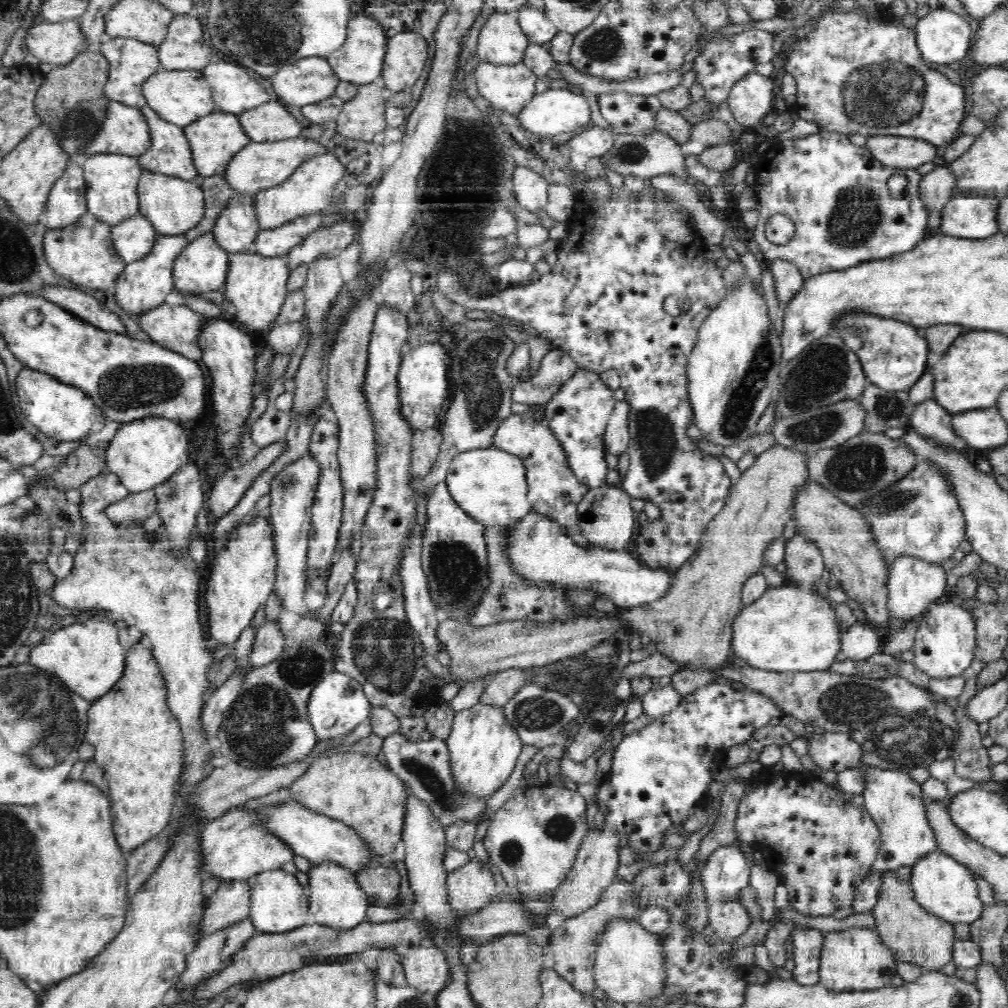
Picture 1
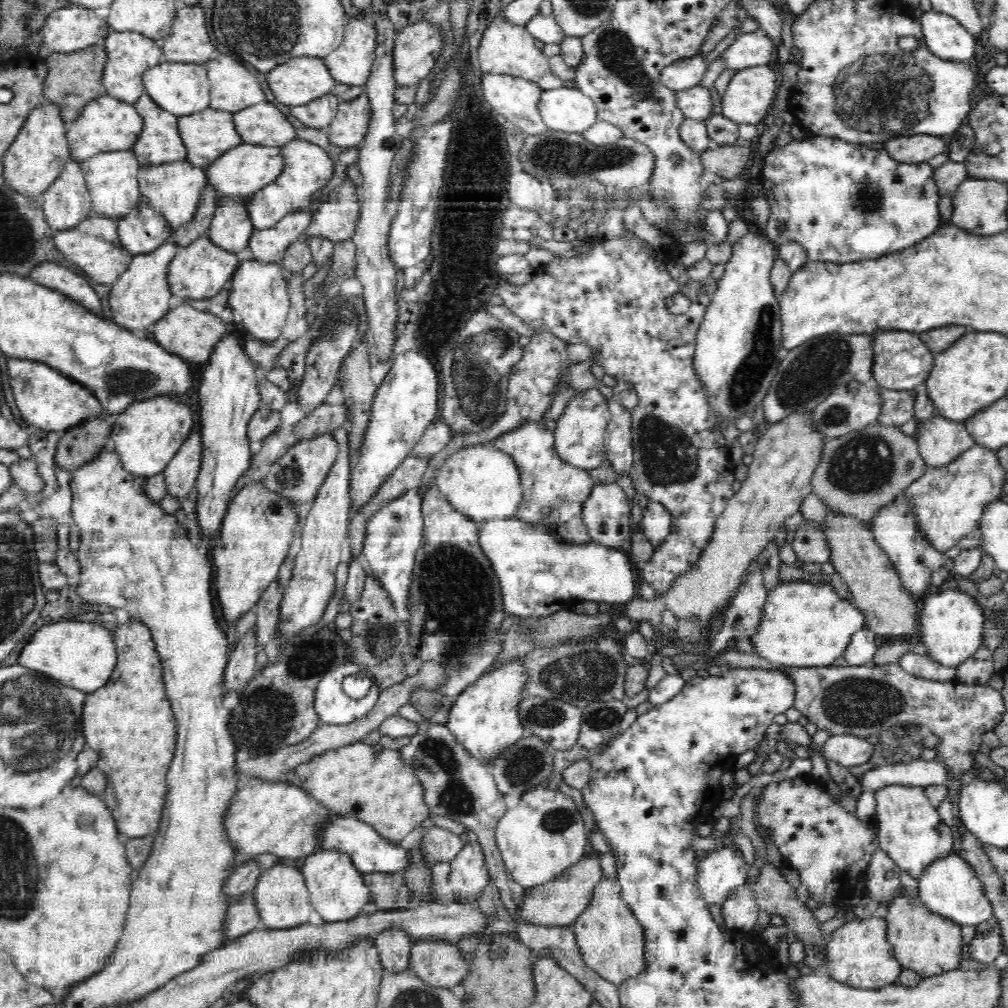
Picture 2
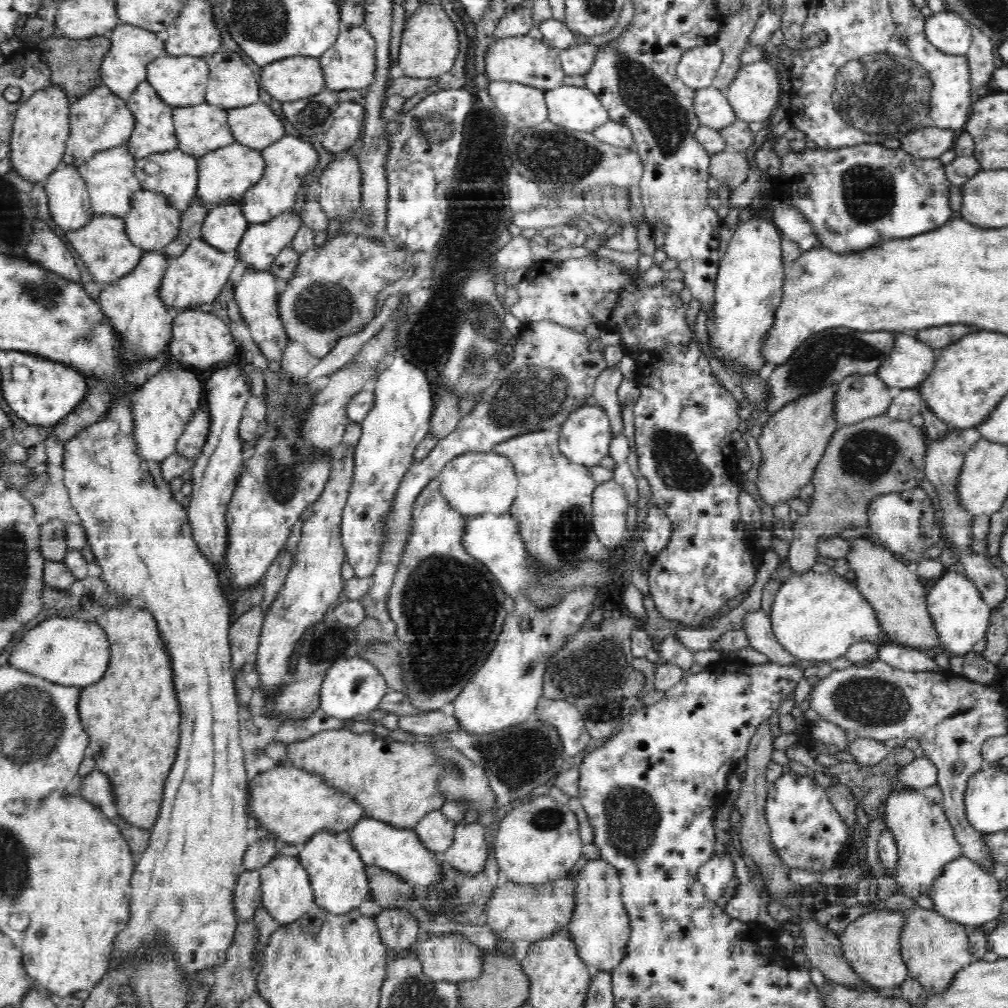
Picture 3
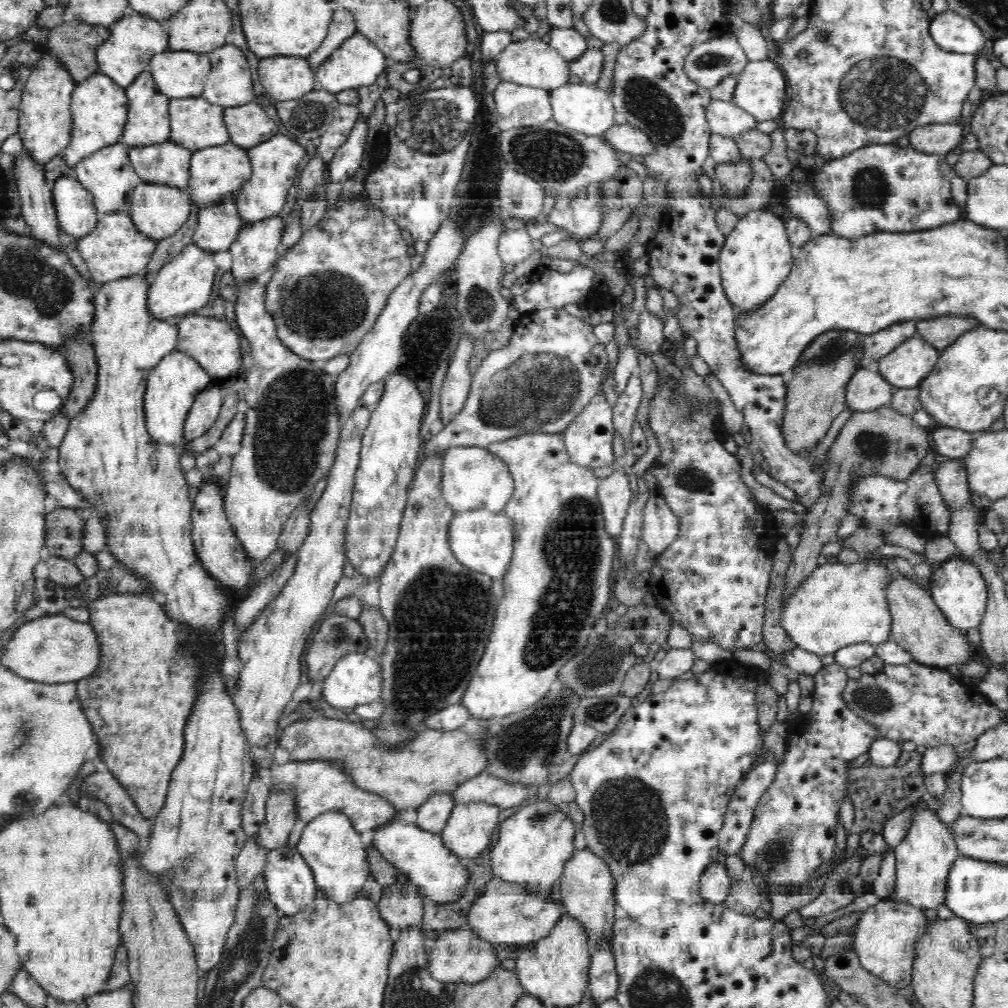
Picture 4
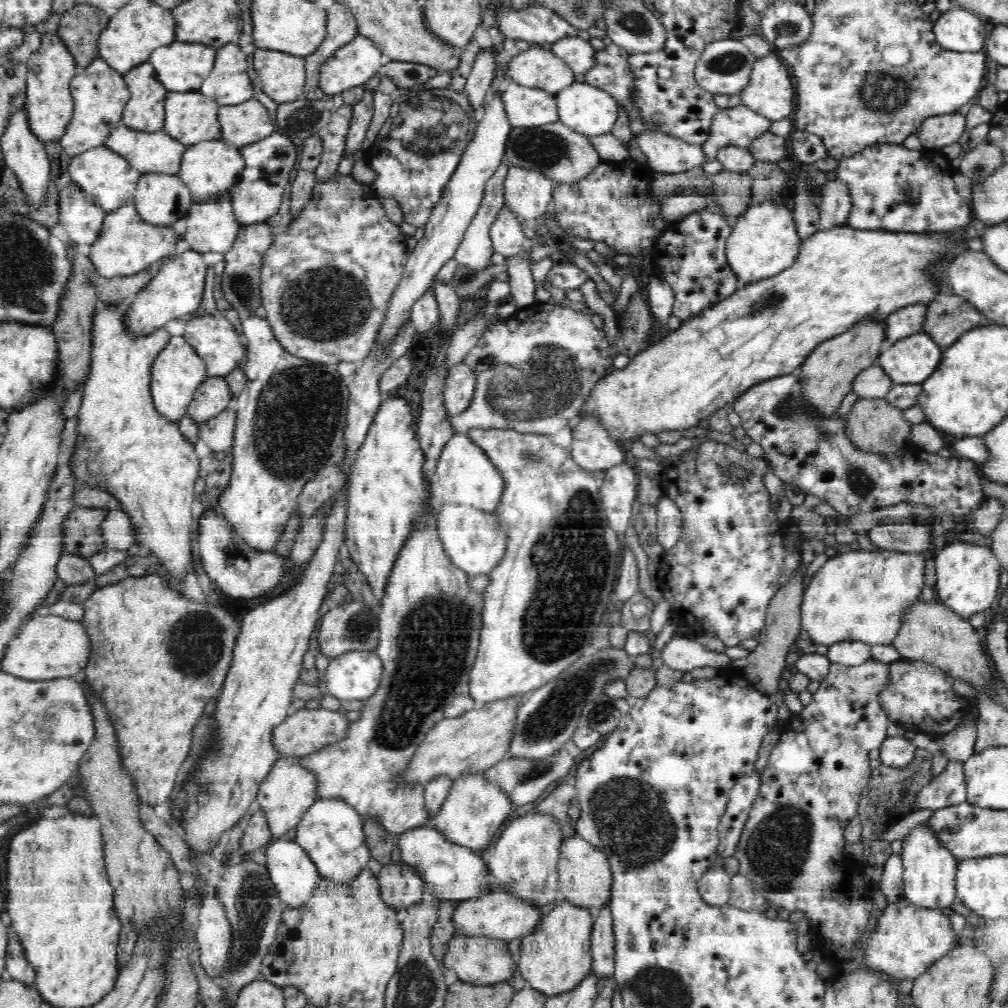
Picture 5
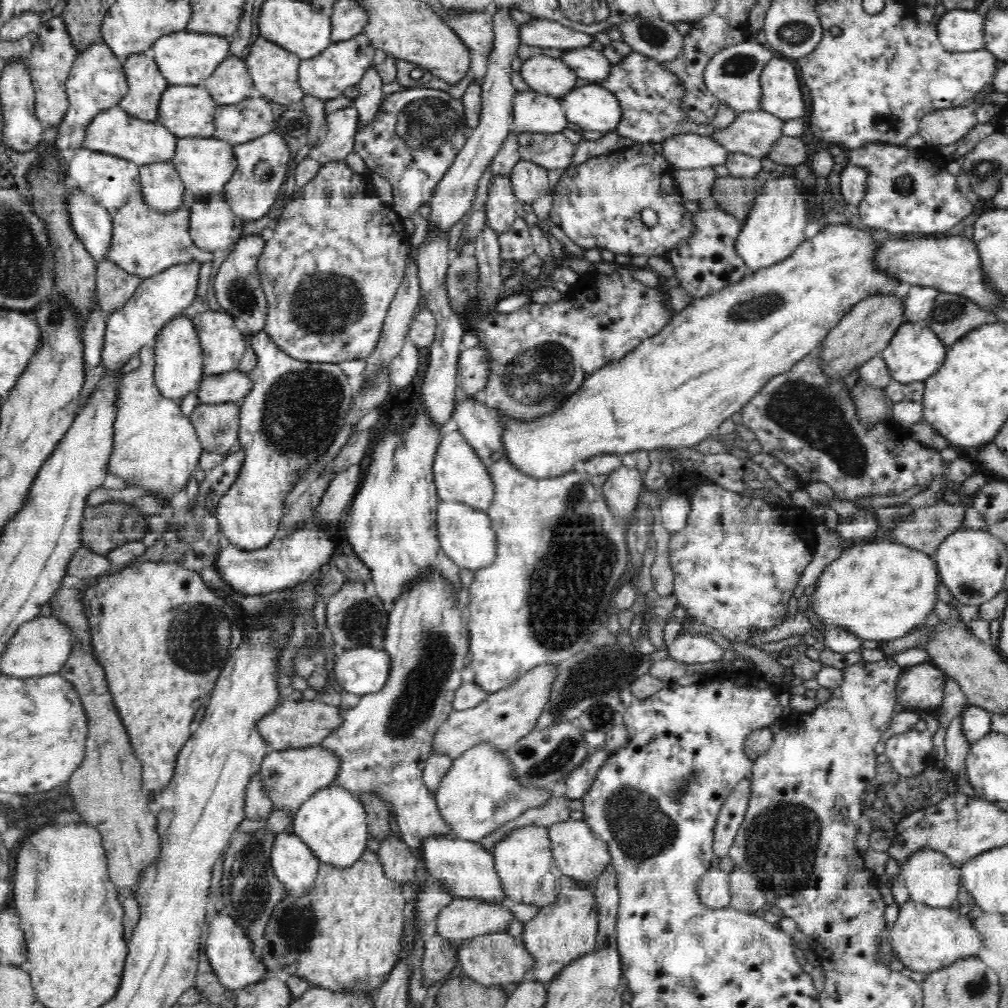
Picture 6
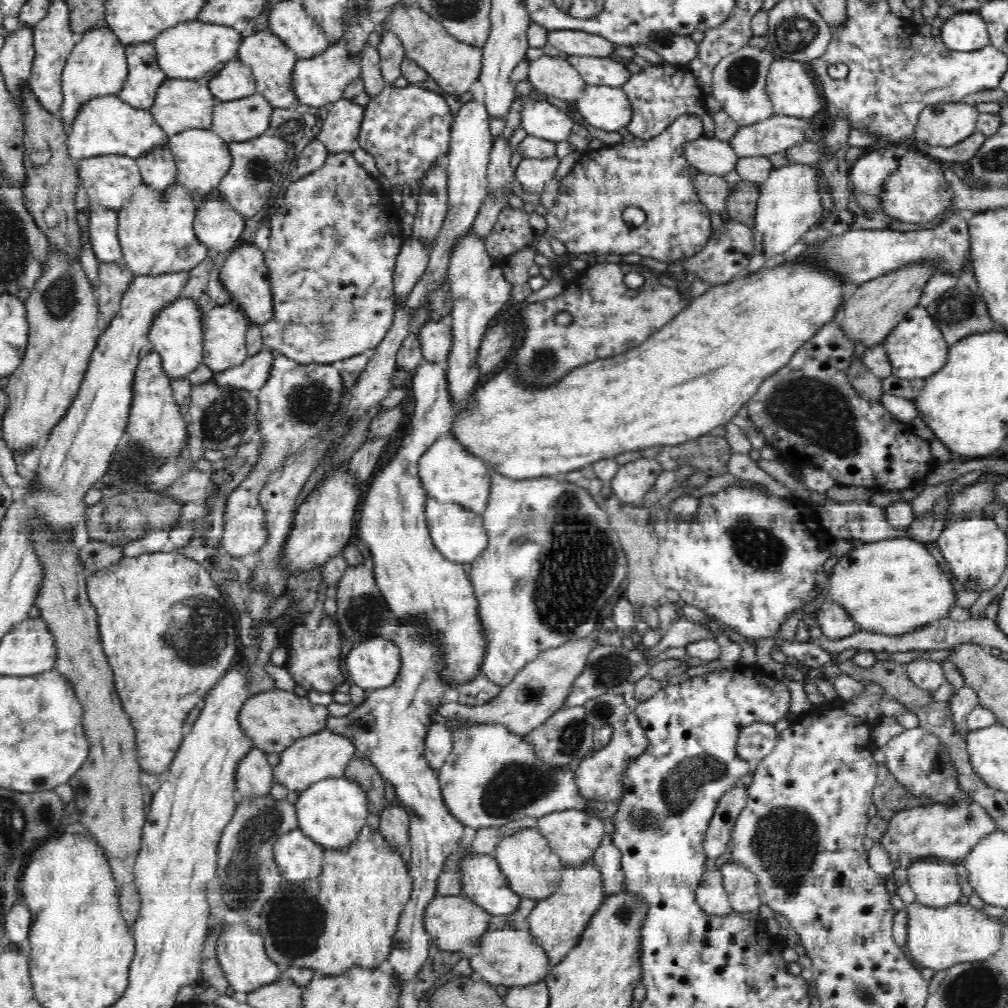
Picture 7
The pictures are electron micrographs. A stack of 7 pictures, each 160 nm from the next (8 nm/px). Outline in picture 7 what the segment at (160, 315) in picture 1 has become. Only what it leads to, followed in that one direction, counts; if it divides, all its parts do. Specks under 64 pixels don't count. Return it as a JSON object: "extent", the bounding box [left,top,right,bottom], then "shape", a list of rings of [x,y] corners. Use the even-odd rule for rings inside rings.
{"extent":[202,304,250,374],"shape":[[[230,304],[214,306],[208,312],[202,314],[203,334],[203,360],[202,364],[214,374],[229,370],[243,364],[249,357],[246,347],[246,335],[250,328],[250,322],[245,312],[240,308],[232,309]]]}

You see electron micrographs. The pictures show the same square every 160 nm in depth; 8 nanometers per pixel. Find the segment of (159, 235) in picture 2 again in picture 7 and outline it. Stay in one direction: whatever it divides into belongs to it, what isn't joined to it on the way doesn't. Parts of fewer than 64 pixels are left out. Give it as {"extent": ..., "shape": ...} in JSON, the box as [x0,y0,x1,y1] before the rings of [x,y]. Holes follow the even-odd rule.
{"extent":[136,145,177,189],"shape":[[[168,145],[152,147],[136,159],[143,182],[150,187],[163,189],[177,182],[177,166]]]}

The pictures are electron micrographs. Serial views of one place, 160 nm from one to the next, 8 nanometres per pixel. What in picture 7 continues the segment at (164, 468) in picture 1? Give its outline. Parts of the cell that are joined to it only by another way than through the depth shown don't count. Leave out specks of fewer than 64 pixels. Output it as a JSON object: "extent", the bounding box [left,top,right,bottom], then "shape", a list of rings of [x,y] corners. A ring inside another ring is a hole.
{"extent":[149,299,203,380],"shape":[[[176,299],[174,303],[164,306],[154,318],[149,335],[153,351],[160,355],[162,367],[170,380],[188,376],[194,372],[203,360],[203,334],[200,322],[200,310],[192,300]]]}

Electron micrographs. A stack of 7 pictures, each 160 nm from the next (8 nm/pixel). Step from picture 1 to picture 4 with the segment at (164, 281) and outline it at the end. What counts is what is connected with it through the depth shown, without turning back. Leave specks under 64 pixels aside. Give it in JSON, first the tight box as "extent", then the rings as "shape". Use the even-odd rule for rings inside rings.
{"extent":[59,273,248,972],"shape":[[[143,273],[134,275],[133,277],[121,278],[118,281],[111,281],[104,283],[98,292],[95,292],[94,306],[95,314],[94,320],[92,320],[91,326],[91,340],[93,342],[95,351],[95,361],[98,364],[98,374],[96,375],[96,384],[94,394],[91,395],[90,402],[87,403],[85,409],[75,418],[71,420],[68,431],[59,446],[59,466],[61,474],[65,479],[73,486],[74,490],[77,490],[83,498],[89,502],[91,510],[93,510],[97,516],[100,517],[101,522],[105,526],[107,548],[106,550],[116,557],[118,562],[122,562],[122,565],[132,573],[136,578],[143,578],[147,580],[149,587],[162,592],[166,595],[165,608],[166,613],[170,617],[180,619],[189,623],[189,626],[217,626],[220,629],[224,615],[231,614],[228,610],[228,593],[223,591],[221,587],[217,585],[217,582],[207,573],[204,566],[201,564],[198,555],[196,554],[193,537],[192,537],[192,510],[193,503],[190,501],[188,495],[188,480],[184,480],[184,474],[178,466],[178,460],[180,460],[179,450],[172,448],[172,446],[164,446],[164,443],[158,443],[154,440],[153,436],[149,434],[149,428],[147,426],[147,420],[145,417],[145,390],[147,378],[150,371],[154,366],[160,363],[168,354],[175,351],[177,346],[178,332],[177,328],[170,326],[168,322],[156,321],[147,309],[147,290],[151,286],[152,280],[145,276]],[[214,674],[208,680],[192,714],[194,716],[189,718],[184,730],[184,756],[174,768],[164,807],[153,819],[154,826],[146,841],[147,851],[143,856],[142,865],[148,871],[154,871],[166,885],[169,899],[173,902],[174,908],[177,908],[182,926],[194,945],[198,968],[207,972],[222,958],[228,931],[234,924],[238,892],[241,890],[237,883],[236,858],[248,838],[243,832],[240,819],[247,784],[247,776],[243,774],[246,741],[243,740],[234,701],[230,700],[219,674]]]}

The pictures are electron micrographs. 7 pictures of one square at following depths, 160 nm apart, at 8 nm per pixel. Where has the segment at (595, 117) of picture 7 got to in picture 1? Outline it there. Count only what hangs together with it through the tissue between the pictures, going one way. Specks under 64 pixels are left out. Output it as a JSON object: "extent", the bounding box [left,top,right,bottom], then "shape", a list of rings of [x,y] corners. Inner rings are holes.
{"extent":[517,88,592,141],"shape":[[[550,88],[546,92],[542,92],[542,94],[534,96],[517,119],[524,130],[537,134],[544,141],[548,138],[551,139],[556,134],[562,134],[562,132],[582,130],[592,118],[590,114],[592,114],[590,104],[583,95],[575,94],[575,92],[568,89],[553,90]]]}

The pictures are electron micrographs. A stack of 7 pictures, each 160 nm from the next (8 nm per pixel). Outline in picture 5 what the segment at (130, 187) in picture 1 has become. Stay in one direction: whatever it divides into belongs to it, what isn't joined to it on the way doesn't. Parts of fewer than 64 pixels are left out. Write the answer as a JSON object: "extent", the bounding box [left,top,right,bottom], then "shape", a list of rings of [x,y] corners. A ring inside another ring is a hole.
{"extent":[68,144,142,212],"shape":[[[104,144],[71,157],[68,172],[74,184],[86,193],[86,197],[98,203],[107,212],[132,202],[134,191],[142,175],[124,157],[106,148]]]}

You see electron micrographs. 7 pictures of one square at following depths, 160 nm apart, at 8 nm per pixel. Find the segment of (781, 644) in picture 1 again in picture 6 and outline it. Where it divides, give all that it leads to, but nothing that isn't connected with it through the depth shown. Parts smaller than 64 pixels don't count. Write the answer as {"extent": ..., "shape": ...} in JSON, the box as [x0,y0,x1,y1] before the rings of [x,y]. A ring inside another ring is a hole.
{"extent":[810,539,938,641],"shape":[[[871,539],[870,542],[854,542],[844,549],[817,578],[811,596],[810,615],[818,624],[836,623],[863,640],[886,641],[906,636],[929,619],[936,602],[938,586],[937,563],[925,551],[904,543]]]}

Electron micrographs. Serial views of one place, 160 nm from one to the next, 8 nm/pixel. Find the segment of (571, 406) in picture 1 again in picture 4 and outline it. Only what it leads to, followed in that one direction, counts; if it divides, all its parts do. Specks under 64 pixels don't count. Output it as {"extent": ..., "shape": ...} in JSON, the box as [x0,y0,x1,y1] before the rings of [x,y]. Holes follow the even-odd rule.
{"extent":[563,393,616,469],"shape":[[[596,393],[590,404],[578,414],[569,428],[563,431],[565,449],[574,464],[591,469],[614,465],[616,458],[612,451],[612,440],[616,430],[612,420],[612,407],[607,403],[603,393]]]}

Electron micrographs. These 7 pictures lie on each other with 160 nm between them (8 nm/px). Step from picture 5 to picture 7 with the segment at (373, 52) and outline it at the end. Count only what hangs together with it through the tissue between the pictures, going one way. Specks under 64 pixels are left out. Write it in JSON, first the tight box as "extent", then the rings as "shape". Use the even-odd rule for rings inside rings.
{"extent":[291,38,362,108],"shape":[[[342,38],[334,46],[329,46],[322,54],[312,58],[298,59],[295,62],[294,70],[291,72],[292,91],[300,104],[307,104],[314,108],[329,107],[331,103],[343,99],[343,91],[348,84],[361,76],[360,62],[362,62],[362,51],[354,56],[350,55],[346,39]]]}

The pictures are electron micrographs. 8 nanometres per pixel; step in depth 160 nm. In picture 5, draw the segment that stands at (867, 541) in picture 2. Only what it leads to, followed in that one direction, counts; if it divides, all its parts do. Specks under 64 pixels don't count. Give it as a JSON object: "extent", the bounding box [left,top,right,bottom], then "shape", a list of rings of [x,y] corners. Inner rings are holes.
{"extent":[891,599,992,692],"shape":[[[924,599],[914,604],[906,612],[906,620],[891,643],[898,649],[902,659],[919,660],[942,669],[946,674],[976,686],[976,692],[984,692],[988,684],[992,684],[992,668],[990,660],[982,648],[982,640],[972,628],[968,619],[962,618],[947,606]]]}

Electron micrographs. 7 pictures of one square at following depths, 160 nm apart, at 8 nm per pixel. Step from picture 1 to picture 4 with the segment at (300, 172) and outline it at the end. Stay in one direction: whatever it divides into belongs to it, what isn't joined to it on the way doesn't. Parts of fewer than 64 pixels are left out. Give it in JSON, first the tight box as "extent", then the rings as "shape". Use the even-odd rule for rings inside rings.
{"extent":[233,133,306,223],"shape":[[[278,133],[266,142],[258,143],[258,146],[250,147],[247,152],[251,162],[251,176],[246,184],[239,188],[233,195],[239,215],[246,223],[261,221],[280,214],[286,196],[294,188],[298,164],[306,156],[306,150],[295,140]]]}

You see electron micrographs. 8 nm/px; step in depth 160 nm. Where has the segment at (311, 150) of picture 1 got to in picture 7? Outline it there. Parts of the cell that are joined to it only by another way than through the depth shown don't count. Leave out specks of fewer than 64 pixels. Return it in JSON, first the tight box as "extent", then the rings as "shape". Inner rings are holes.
{"extent":[168,127,230,204],"shape":[[[194,127],[169,137],[168,147],[177,166],[177,183],[188,187],[196,204],[214,194],[222,176],[230,170],[229,143],[220,138],[211,128]]]}

